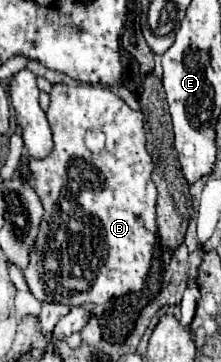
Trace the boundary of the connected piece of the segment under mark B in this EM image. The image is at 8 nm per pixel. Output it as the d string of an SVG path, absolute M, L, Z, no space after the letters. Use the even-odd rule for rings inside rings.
M54 84L50 90L50 106L46 110L52 134L54 134L54 150L48 158L44 160L36 160L36 158L28 158L28 168L32 170L32 180L26 180L26 184L30 184L36 194L40 196L42 204L44 204L44 218L40 224L40 232L38 232L38 240L36 240L36 254L32 254L30 258L30 266L24 270L24 278L30 286L30 292L40 300L40 302L60 302L66 306L88 306L88 304L104 304L108 300L112 300L114 296L124 296L130 292L140 292L146 276L150 272L150 260L152 260L152 252L154 252L154 244L156 244L156 186L150 178L152 174L152 158L146 152L146 132L144 132L144 116L138 110L132 110L120 96L116 96L114 92L106 90L104 86L92 86L92 84L74 84L74 86L66 86L66 84ZM98 130L104 134L104 146L100 150L94 150L88 146L86 136L88 132Z

